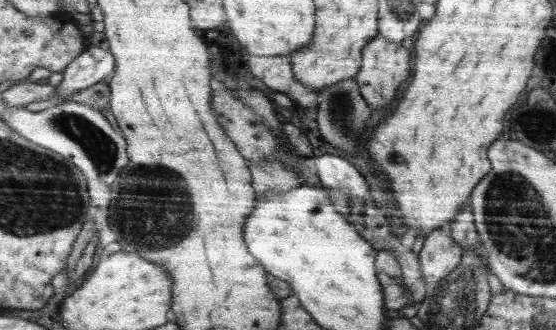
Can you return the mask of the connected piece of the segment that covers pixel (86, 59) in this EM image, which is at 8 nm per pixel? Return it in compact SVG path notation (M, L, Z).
M89 46L65 71L65 78L59 85L57 96L29 103L27 107L39 113L57 107L69 99L103 80L108 80L117 71L117 59L110 49Z

